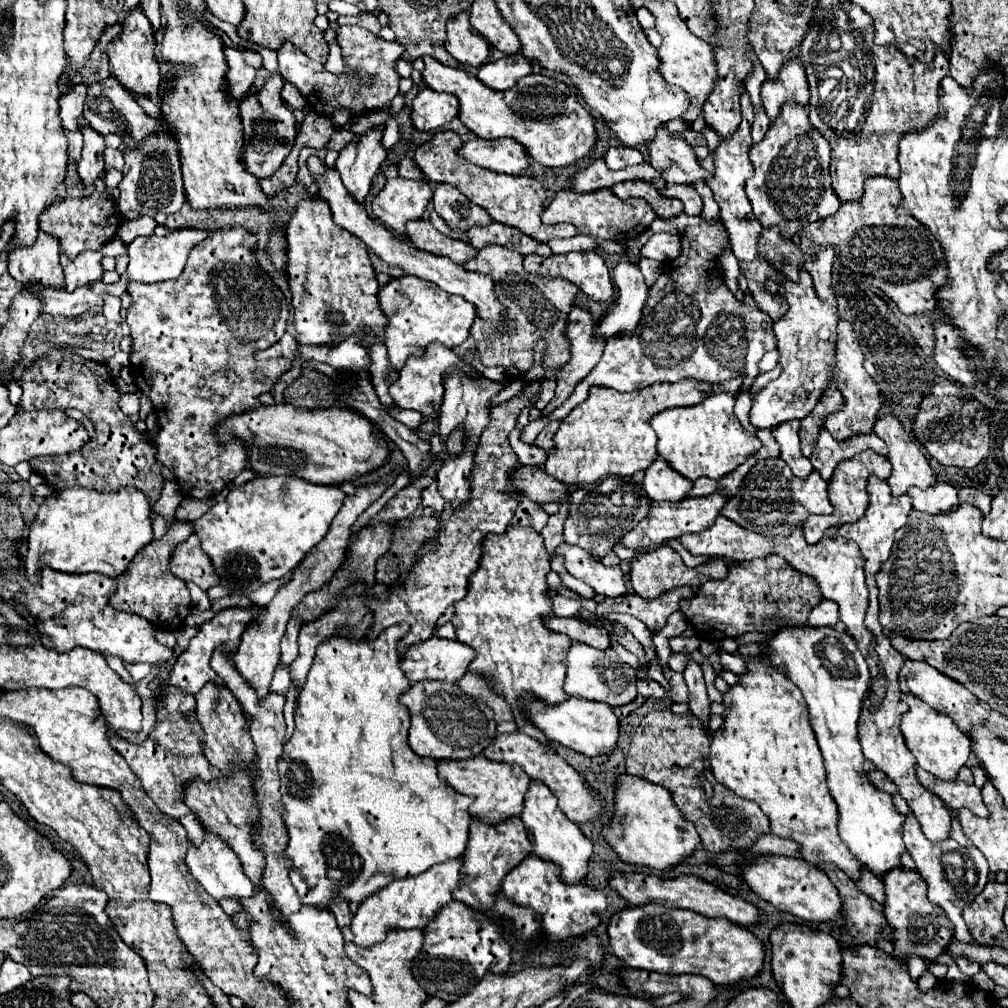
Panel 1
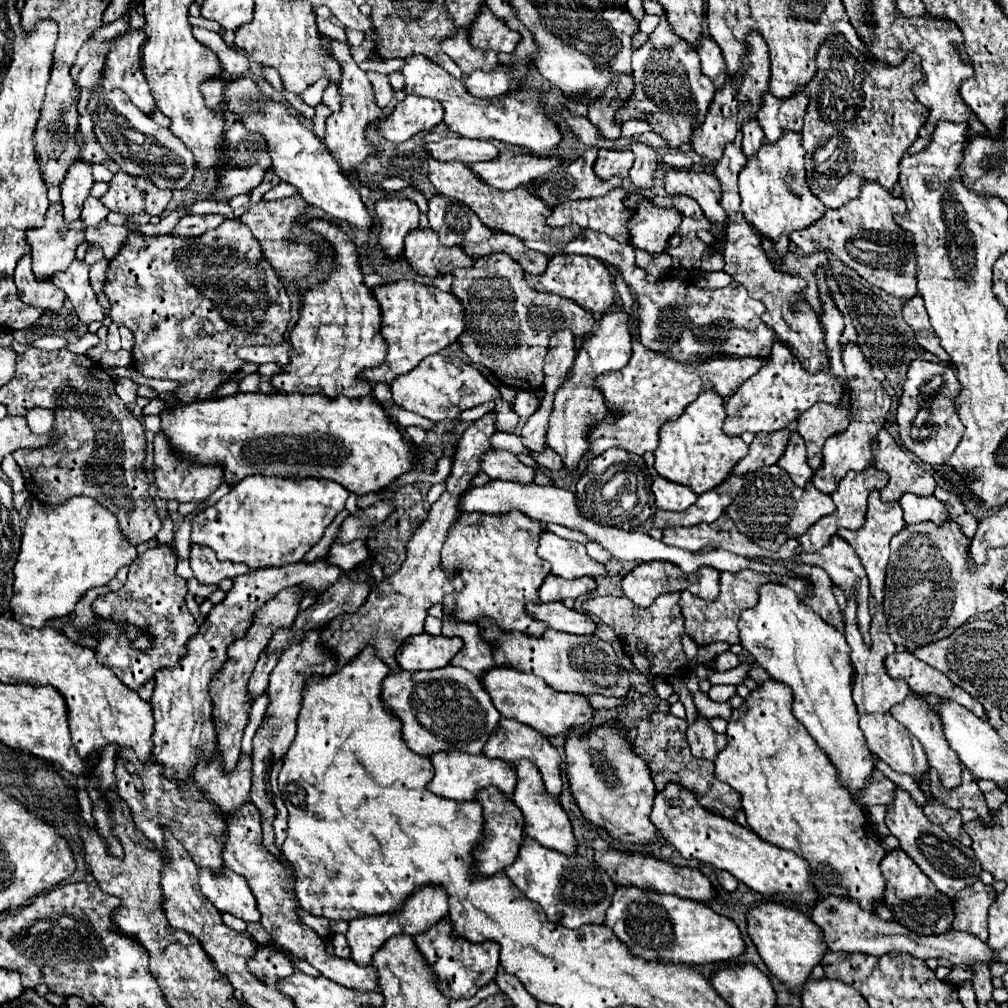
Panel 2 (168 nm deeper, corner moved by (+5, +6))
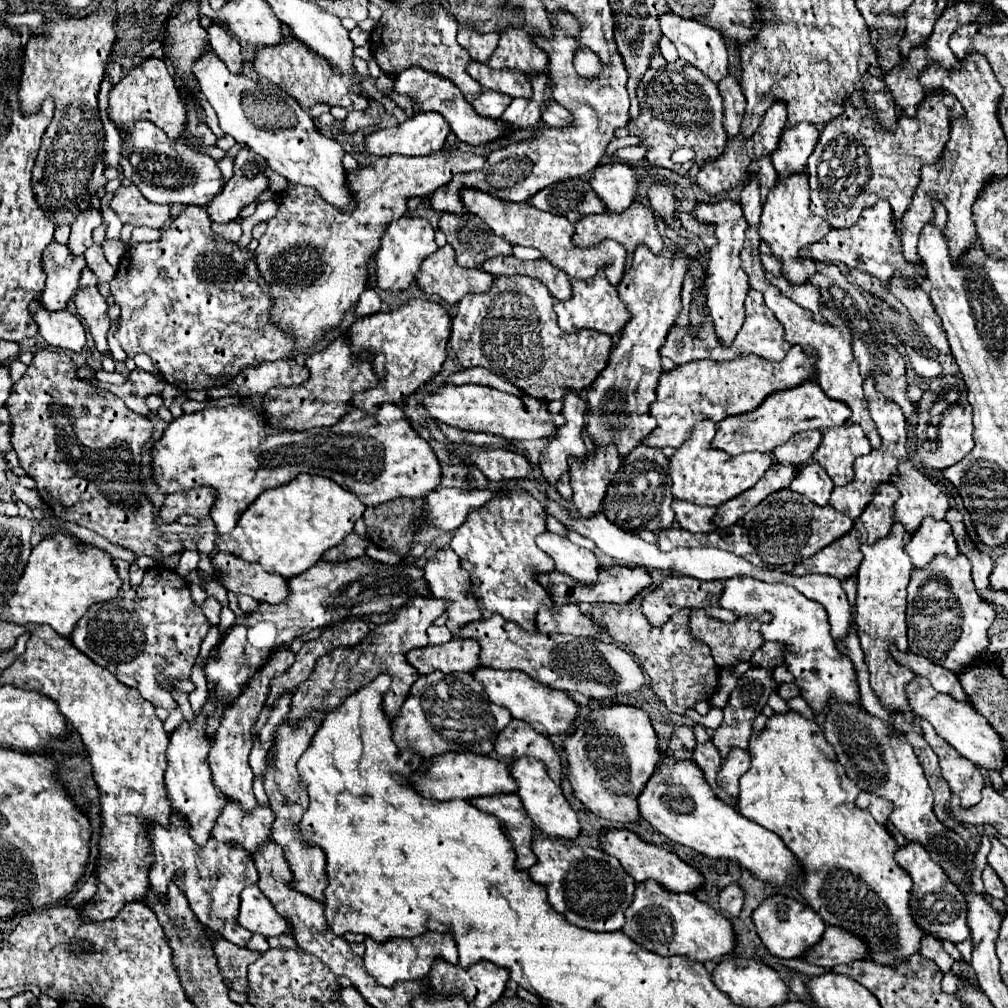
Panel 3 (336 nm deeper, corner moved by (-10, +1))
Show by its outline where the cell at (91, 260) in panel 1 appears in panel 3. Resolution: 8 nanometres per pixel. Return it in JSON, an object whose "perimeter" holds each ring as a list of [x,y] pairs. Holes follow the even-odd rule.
{"perimeter":[[[97,286],[79,288],[75,298],[73,298],[73,304],[77,308],[77,314],[81,318],[85,318],[85,322],[91,330],[91,336],[95,340],[95,348],[101,354],[107,354],[109,352],[107,332],[109,332],[109,326],[111,326],[111,318],[107,314],[109,306],[107,306],[105,298],[99,294]]]}

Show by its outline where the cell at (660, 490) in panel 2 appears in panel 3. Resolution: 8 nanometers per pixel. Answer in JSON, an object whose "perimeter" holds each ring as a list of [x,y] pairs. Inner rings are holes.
{"perimeter":[[[673,500],[673,510],[677,522],[689,532],[713,532],[715,526],[711,524],[715,516],[715,508],[703,508],[699,504],[691,504],[685,500]]]}

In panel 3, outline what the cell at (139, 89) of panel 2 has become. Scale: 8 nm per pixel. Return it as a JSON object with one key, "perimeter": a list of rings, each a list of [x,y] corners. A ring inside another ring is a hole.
{"perimeter":[[[145,58],[143,64],[131,68],[123,74],[121,82],[115,84],[109,92],[109,118],[121,128],[127,130],[135,120],[147,118],[153,120],[171,140],[177,140],[187,124],[187,106],[181,100],[179,88],[167,70],[165,60],[161,58]]]}

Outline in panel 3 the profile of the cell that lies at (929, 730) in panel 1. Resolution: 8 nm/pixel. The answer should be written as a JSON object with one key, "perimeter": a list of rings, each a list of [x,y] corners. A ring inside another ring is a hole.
{"perimeter":[[[921,720],[921,730],[925,742],[933,748],[933,752],[939,756],[941,774],[949,782],[951,792],[955,792],[961,798],[963,808],[971,808],[981,800],[981,788],[985,786],[985,778],[981,770],[963,758],[951,744],[947,744],[939,734],[931,728],[927,720]]]}

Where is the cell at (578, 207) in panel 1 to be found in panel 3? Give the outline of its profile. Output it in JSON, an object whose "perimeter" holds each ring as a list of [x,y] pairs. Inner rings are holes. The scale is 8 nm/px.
{"perimeter":[[[633,202],[627,210],[623,212],[601,212],[601,214],[589,214],[589,216],[581,216],[577,222],[575,222],[575,234],[573,234],[573,244],[575,246],[591,246],[591,244],[597,244],[599,240],[603,238],[611,238],[611,240],[617,240],[625,250],[627,254],[631,256],[635,246],[645,242],[651,250],[655,250],[655,214],[649,206],[643,206],[639,202]]]}

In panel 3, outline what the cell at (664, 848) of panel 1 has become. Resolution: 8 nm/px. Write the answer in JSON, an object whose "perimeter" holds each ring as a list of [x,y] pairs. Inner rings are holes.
{"perimeter":[[[619,704],[591,712],[587,722],[579,724],[563,746],[569,754],[573,794],[593,814],[619,824],[633,824],[641,818],[637,798],[661,760],[657,734],[645,710]]]}

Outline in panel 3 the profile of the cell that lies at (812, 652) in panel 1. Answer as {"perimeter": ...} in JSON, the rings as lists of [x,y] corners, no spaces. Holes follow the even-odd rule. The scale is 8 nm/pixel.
{"perimeter":[[[735,576],[723,582],[723,594],[719,604],[735,612],[737,617],[755,616],[771,612],[773,620],[761,626],[765,640],[775,640],[783,644],[785,666],[793,674],[801,696],[813,710],[813,720],[823,724],[831,712],[831,700],[839,704],[853,704],[865,712],[861,706],[861,694],[857,684],[857,674],[849,656],[841,654],[829,632],[827,612],[819,602],[809,600],[799,590],[787,584],[767,584],[745,576]]]}

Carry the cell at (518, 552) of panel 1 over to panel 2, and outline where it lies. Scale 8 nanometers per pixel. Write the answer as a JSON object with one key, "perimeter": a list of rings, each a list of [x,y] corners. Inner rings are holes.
{"perimeter":[[[474,511],[460,515],[444,541],[442,567],[456,571],[466,587],[460,593],[444,597],[444,611],[456,621],[478,623],[480,617],[486,615],[502,631],[522,631],[536,637],[542,635],[546,625],[524,613],[526,601],[538,601],[538,589],[550,573],[548,563],[536,555],[540,533],[542,525],[520,511],[500,515]]]}

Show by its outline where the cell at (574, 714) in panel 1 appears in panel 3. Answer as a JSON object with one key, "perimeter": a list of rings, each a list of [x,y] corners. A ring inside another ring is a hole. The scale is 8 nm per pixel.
{"perimeter":[[[477,668],[473,676],[483,682],[483,690],[489,696],[491,702],[509,708],[511,716],[515,719],[525,720],[531,724],[537,732],[545,736],[563,734],[571,730],[575,720],[579,718],[579,704],[563,690],[553,690],[545,684],[535,682],[531,676],[519,672],[519,670],[493,670],[493,668]]]}

